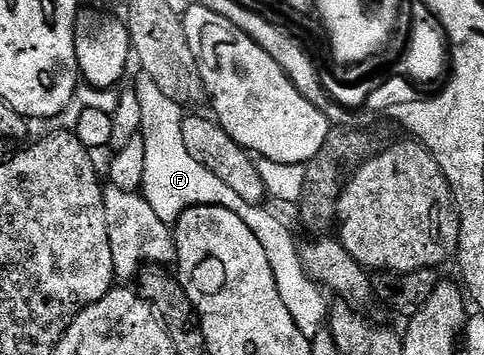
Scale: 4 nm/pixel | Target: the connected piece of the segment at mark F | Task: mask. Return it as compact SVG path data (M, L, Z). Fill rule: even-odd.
M142 79L142 82L136 86L136 92L140 99L140 119L142 120L140 135L144 139L144 183L140 192L152 207L152 211L156 211L156 215L160 215L162 222L168 226L173 226L174 222L180 219L180 215L194 205L219 205L232 211L232 215L240 215L240 219L244 219L244 223L248 223L248 231L252 231L252 235L256 235L256 239L260 239L260 247L264 247L264 255L268 255L272 275L276 275L276 291L280 291L280 299L284 299L284 307L288 307L288 315L292 315L292 323L296 323L296 327L300 327L300 335L313 339L315 335L323 332L328 321L327 294L322 286L311 280L304 271L299 244L294 243L294 237L290 234L289 227L276 214L269 213L266 207L244 203L244 199L240 199L240 195L236 195L236 191L232 191L232 187L228 187L220 179L216 179L216 175L212 175L212 171L208 171L208 167L196 163L196 159L192 159L192 155L188 155L188 147L184 147L184 131L182 130L183 106L168 99L168 95L164 95L164 91L160 91L160 87L156 87L156 83L152 83L149 79Z

